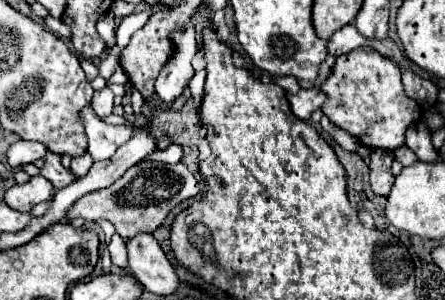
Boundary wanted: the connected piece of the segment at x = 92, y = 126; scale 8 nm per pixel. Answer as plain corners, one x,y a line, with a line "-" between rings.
90,106
82,110
82,122
88,136
88,152
94,162
108,160
114,152
132,138
132,126
112,126
102,122

